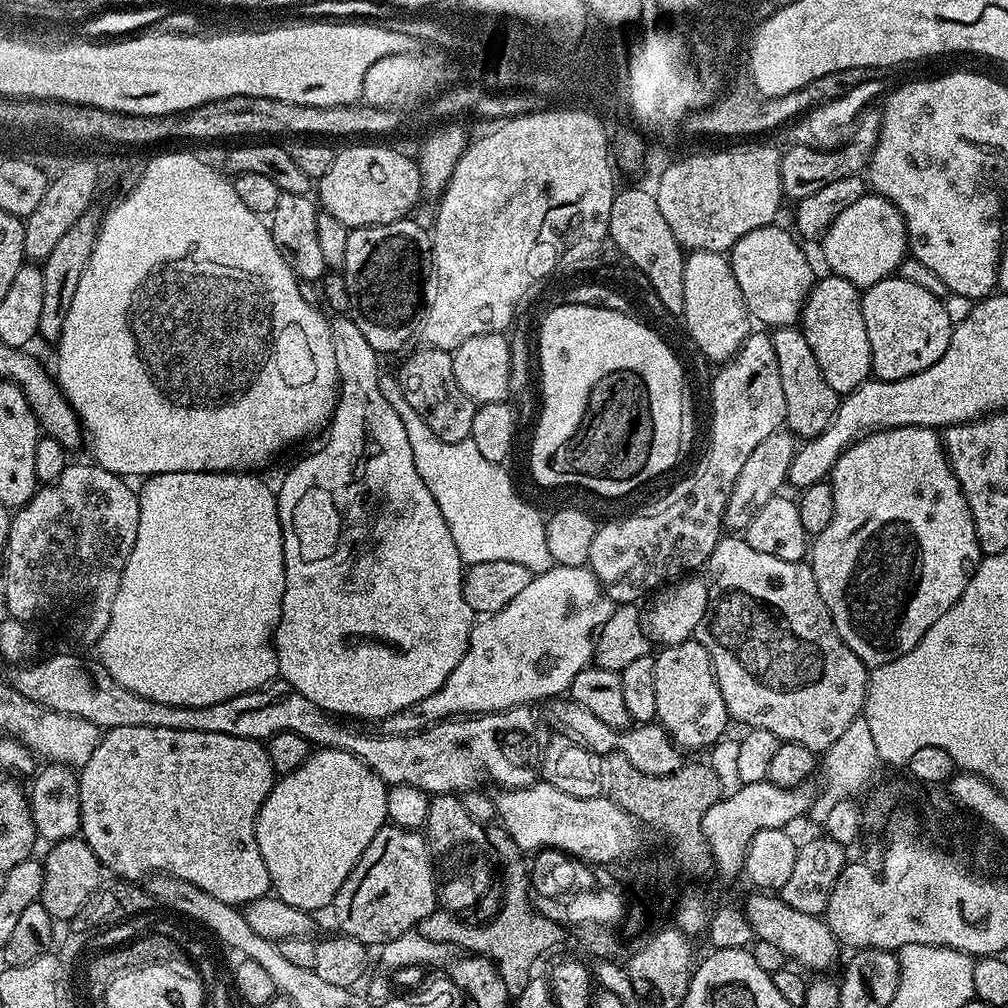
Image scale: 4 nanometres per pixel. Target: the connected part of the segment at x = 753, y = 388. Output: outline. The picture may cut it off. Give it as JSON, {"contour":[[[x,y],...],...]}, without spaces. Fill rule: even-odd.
{"contour":[[[753,331],[746,338],[746,342],[742,342],[742,346],[733,354],[732,359],[723,361],[719,365],[719,368],[720,373],[712,380],[712,433],[708,436],[708,453],[697,462],[696,469],[685,480],[678,481],[653,508],[648,508],[645,512],[636,512],[633,516],[626,517],[625,520],[608,520],[605,524],[601,523],[594,534],[594,542],[590,542],[590,558],[588,559],[587,567],[591,569],[593,575],[600,581],[605,594],[617,605],[631,604],[634,598],[636,598],[632,596],[642,595],[644,588],[652,588],[651,590],[659,589],[661,586],[667,585],[669,582],[683,577],[685,574],[695,573],[707,565],[710,554],[714,554],[714,546],[722,539],[720,523],[726,520],[728,499],[732,496],[734,482],[738,482],[738,473],[742,471],[742,466],[746,463],[746,458],[750,458],[751,452],[766,438],[770,438],[770,434],[779,432],[785,427],[786,394],[782,394],[782,378],[778,375],[778,354],[774,354],[774,342],[767,331]]]}

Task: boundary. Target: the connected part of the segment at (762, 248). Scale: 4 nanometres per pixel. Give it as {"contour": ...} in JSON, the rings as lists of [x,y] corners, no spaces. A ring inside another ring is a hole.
{"contour":[[[773,222],[758,230],[750,230],[750,234],[738,238],[736,245],[730,249],[734,278],[738,278],[738,290],[742,290],[748,314],[757,325],[767,326],[769,329],[781,328],[787,324],[795,325],[801,319],[804,304],[808,301],[808,292],[814,283],[812,264],[808,261],[807,254],[800,249],[801,241],[791,231],[788,233],[778,225],[779,223]]]}

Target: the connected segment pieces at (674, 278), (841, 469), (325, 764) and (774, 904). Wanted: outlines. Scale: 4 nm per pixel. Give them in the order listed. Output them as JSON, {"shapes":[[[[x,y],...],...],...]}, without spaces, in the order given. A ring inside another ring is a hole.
{"shapes":[[[[624,188],[613,195],[608,236],[625,256],[623,259],[650,280],[666,311],[683,313],[686,286],[682,286],[682,274],[686,252],[674,238],[674,230],[670,230],[666,218],[662,218],[662,210],[658,210],[655,195],[649,189],[647,192],[644,188]]],[[[902,426],[869,432],[840,454],[838,462],[832,467],[830,483],[834,490],[834,518],[830,518],[830,526],[826,526],[826,530],[822,530],[822,534],[818,534],[810,544],[810,563],[814,578],[818,582],[818,594],[822,594],[822,602],[826,602],[834,626],[844,639],[844,645],[854,654],[858,654],[863,664],[889,664],[894,662],[894,658],[902,658],[902,654],[914,650],[922,634],[926,634],[926,630],[930,630],[930,626],[934,626],[934,622],[938,622],[938,618],[942,618],[942,614],[946,614],[946,610],[950,610],[950,606],[958,602],[962,590],[966,590],[966,582],[970,582],[982,559],[978,534],[974,530],[974,518],[962,494],[962,486],[944,453],[941,433],[935,428]]],[[[321,748],[313,751],[311,755],[309,755],[308,761],[302,766],[298,766],[298,770],[294,770],[285,776],[280,776],[279,779],[273,783],[270,794],[266,798],[264,805],[261,806],[260,813],[256,819],[256,841],[258,842],[258,850],[262,854],[262,862],[266,862],[266,870],[270,874],[270,882],[272,883],[271,891],[275,893],[279,900],[309,914],[316,914],[319,908],[327,909],[329,905],[331,905],[332,899],[338,894],[342,882],[346,882],[350,870],[354,870],[358,858],[362,858],[366,846],[370,846],[370,842],[374,842],[374,834],[378,834],[378,830],[385,827],[388,819],[388,815],[386,814],[387,793],[388,785],[380,779],[378,774],[374,774],[374,770],[370,770],[370,766],[366,766],[364,762],[354,754],[343,752],[342,750],[334,750],[333,748]]],[[[752,890],[749,893],[748,901],[743,901],[742,907],[756,940],[771,942],[773,946],[778,946],[778,950],[782,950],[782,954],[789,961],[797,960],[792,962],[801,969],[813,968],[813,973],[816,974],[827,973],[827,968],[835,966],[842,948],[828,928],[827,919],[814,914],[802,914],[802,910],[794,910],[779,894],[763,890]]]]}

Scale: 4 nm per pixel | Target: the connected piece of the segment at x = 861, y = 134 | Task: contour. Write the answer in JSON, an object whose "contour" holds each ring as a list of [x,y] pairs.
{"contour":[[[869,106],[857,117],[851,130],[850,139],[839,147],[823,149],[810,145],[794,145],[780,157],[780,177],[782,178],[782,190],[785,197],[792,202],[798,202],[814,190],[822,190],[830,182],[838,182],[838,178],[850,178],[859,176],[867,169],[872,161],[872,155],[876,144],[880,141],[880,117],[879,111]]]}

